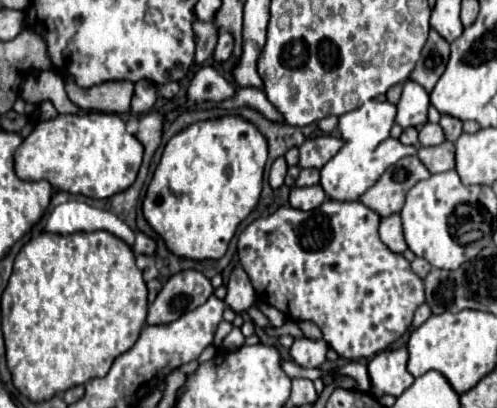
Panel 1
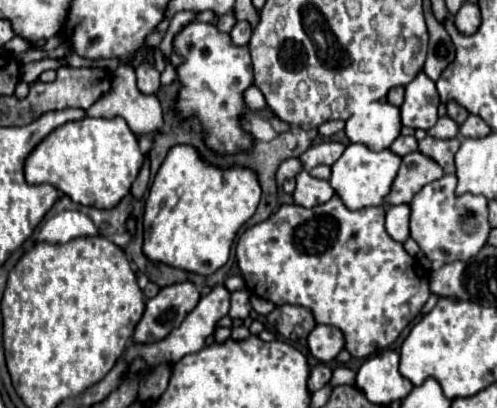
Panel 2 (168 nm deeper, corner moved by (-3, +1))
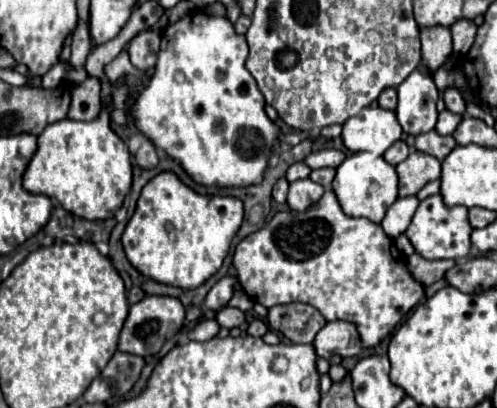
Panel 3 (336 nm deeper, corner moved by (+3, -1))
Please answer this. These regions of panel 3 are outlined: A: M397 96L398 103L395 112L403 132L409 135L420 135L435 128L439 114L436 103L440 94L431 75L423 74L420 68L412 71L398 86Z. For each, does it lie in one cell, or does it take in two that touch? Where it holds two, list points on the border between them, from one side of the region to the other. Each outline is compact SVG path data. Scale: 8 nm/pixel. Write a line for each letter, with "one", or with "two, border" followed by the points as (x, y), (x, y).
A: one

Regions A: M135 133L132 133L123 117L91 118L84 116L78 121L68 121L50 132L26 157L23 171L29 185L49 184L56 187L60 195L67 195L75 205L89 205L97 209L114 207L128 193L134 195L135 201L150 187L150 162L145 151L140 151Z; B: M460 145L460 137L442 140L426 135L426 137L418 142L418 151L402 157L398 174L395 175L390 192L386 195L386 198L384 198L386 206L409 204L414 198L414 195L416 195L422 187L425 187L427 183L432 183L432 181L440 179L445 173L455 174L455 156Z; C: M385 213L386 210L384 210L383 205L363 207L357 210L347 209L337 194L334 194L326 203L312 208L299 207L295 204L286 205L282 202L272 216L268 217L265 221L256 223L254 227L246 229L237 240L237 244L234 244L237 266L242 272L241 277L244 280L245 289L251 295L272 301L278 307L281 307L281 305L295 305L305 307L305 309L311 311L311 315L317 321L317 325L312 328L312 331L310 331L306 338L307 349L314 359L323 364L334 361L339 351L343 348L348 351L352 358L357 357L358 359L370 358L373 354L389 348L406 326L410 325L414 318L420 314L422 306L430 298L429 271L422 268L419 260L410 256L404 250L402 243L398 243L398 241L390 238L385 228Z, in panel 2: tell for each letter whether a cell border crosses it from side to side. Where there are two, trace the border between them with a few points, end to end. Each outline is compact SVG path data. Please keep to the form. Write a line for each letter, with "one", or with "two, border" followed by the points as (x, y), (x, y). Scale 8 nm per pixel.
A: two, border (146, 153), (143, 156), (140, 169), (129, 187), (130, 192)
B: two, border (418, 150), (429, 156), (444, 173)
C: two, border (317, 324), (335, 326), (343, 336), (344, 347)

